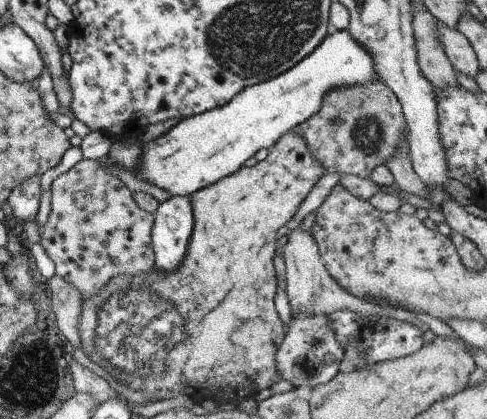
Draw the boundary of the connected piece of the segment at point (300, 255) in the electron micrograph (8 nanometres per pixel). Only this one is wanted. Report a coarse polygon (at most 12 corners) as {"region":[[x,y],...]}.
{"region":[[288,231],[292,317],[352,311],[389,317],[425,333],[414,313],[349,295],[326,272],[310,232]]}

